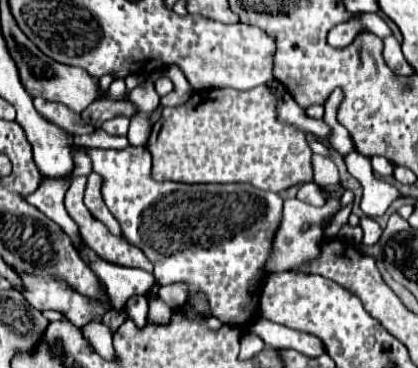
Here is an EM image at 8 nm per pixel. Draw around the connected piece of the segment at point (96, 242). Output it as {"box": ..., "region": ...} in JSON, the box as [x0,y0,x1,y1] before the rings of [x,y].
{"box":[66,176,152,272],"region":[[[79,176],[72,178],[72,184],[66,192],[66,210],[70,218],[78,224],[82,240],[104,260],[118,262],[120,266],[132,266],[142,268],[146,272],[152,272],[152,264],[146,258],[144,252],[136,246],[132,246],[126,238],[114,236],[100,220],[92,218],[88,208],[84,206],[83,198],[87,178]]]}

